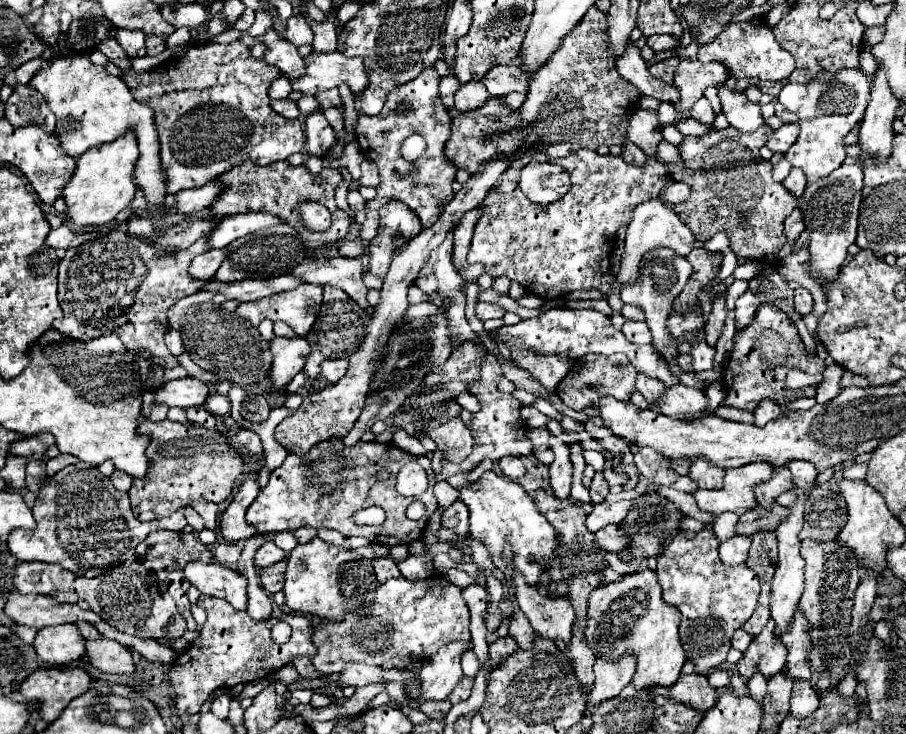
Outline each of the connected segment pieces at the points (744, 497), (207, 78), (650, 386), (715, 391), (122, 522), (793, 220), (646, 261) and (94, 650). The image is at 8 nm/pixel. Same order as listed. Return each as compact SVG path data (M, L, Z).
M765 462L727 468L723 478L723 488L717 490L699 488L693 492L693 498L697 500L701 512L709 512L709 514L735 512L741 516L755 506L755 498L753 498L755 482L763 482L771 478L771 474L773 474L773 466Z
M235 40L231 44L191 44L185 56L173 56L157 68L151 68L147 72L123 72L121 80L127 86L129 82L137 84L135 88L131 88L135 100L143 102L143 96L149 96L145 102L155 112L155 126L161 144L159 158L165 174L167 194L175 194L177 190L185 188L201 188L207 182L215 180L219 174L243 164L247 158L251 158L259 166L267 166L277 160L287 160L291 154L303 150L304 124L299 119L289 120L281 114L275 114L275 110L271 110L269 106L267 90L279 76L281 70L275 70L275 66L253 58L249 48L241 40Z
M637 374L637 384L635 384L635 388L645 396L645 400L649 402L649 408L655 408L653 402L655 402L657 396L663 392L665 384L659 382L657 378L649 378L649 376L645 376L645 374Z
M713 382L711 386L709 386L709 390L705 392L705 396L707 396L707 400L709 400L709 410L707 412L711 412L713 414L713 410L723 402L723 398L725 398L725 388L723 388L723 384L721 382Z
M75 464L65 466L55 476L47 478L33 504L33 516L37 520L33 530L19 528L9 534L9 552L19 562L57 562L77 576L99 576L107 568L127 560L149 532L179 532L187 524L183 508L161 518L161 522L135 520L127 492L119 492L97 468L75 468Z
M793 210L793 214L789 214L787 220L785 220L785 224L783 224L783 234L785 234L787 242L795 242L801 236L803 230L805 230L805 226L803 226L801 212Z
M655 248L651 252L647 252L641 260L641 266L639 266L639 278L633 282L633 284L625 284L620 291L620 297L625 304L633 304L633 306L639 306L643 312L645 312L645 322L651 330L651 336L653 336L653 348L665 358L671 374L675 374L679 378L681 384L689 386L689 388L699 388L699 390L705 390L709 386L709 382L705 380L699 380L695 372L685 372L679 364L677 364L677 358L679 358L679 352L677 352L677 342L675 338L671 338L671 332L667 330L667 318L669 318L669 312L671 312L671 304L675 300L675 296L683 290L687 278L691 276L691 264L683 258L683 256L677 256L673 250L667 250L667 248Z
M99 638L99 640L87 640L87 658L91 664L103 672L111 674L133 674L133 658L131 650L115 640Z

